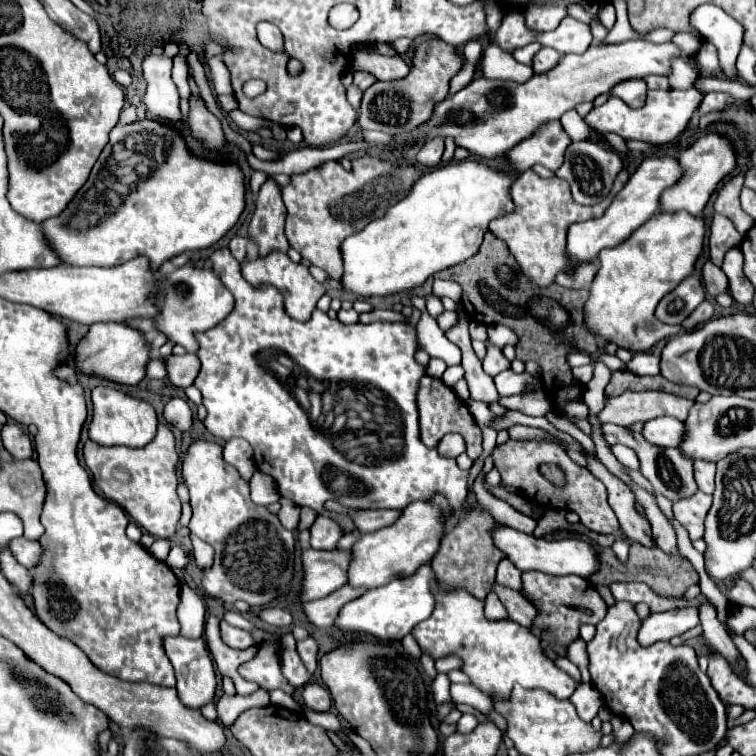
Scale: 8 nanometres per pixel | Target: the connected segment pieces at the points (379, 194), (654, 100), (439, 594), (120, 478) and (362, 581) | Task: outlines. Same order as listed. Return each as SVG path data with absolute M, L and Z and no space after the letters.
M375 157L355 159L353 165L357 165L357 169L353 173L347 173L339 161L325 161L325 163L305 171L305 173L291 175L289 185L281 187L281 197L283 197L283 203L287 207L285 237L287 237L289 245L295 251L299 251L303 259L321 267L331 279L341 277L341 255L339 255L341 241L345 237L361 231L369 221L385 215L385 211L393 203L397 203L399 199L403 199L409 193L409 187L415 183L415 175L419 175L415 167L407 167L407 165L399 167L397 163L381 161Z
M687 89L687 91L647 91L645 107L629 107L625 101L617 97L609 97L607 103L601 107L593 107L589 115L585 117L587 125L599 133L617 133L623 139L637 139L637 141L647 141L653 145L665 145L675 141L675 137L687 127L689 119L693 113L699 109L703 101L703 95L697 89Z
M435 581L431 591L435 595L435 611L427 621L419 623L411 631L423 653L431 655L435 661L451 655L459 657L463 663L461 671L489 697L495 695L497 699L509 699L515 683L521 683L525 689L545 689L557 699L571 697L579 683L575 683L555 665L553 659L547 657L539 637L535 637L529 627L511 619L487 619L483 613L485 603L475 599L465 587L447 591L439 581Z
M159 425L157 437L141 449L101 447L93 441L87 441L83 447L83 459L103 495L121 505L137 525L147 529L147 533L162 539L168 539L176 533L182 510L177 495L179 453L175 449L175 437L167 425Z
M433 497L433 501L411 503L403 515L387 529L379 529L373 533L363 533L351 547L351 561L347 569L347 585L351 587L383 587L393 579L403 579L413 575L423 563L429 561L433 553L437 553L439 539L443 533L441 523L449 515L449 505L441 497Z

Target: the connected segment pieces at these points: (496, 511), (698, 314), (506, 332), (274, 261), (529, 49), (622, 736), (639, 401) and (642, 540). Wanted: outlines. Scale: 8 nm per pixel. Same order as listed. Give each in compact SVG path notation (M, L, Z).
M481 477L475 479L475 495L477 495L477 501L479 501L479 507L485 509L497 523L501 525L507 525L507 527L513 527L513 529L519 529L523 533L533 533L537 521L517 509L513 509L509 503L505 503L503 499L497 499L493 497L481 483Z
M703 301L703 303L681 323L681 327L683 327L685 331L691 331L691 329L695 329L697 325L709 321L711 317L713 317L713 305L711 305L711 301Z
M489 325L487 327L488 342L497 345L497 347L503 347L503 345L515 345L517 343L517 335L509 329L509 327L503 327L503 325Z
M273 253L267 255L265 259L255 259L249 261L247 265L241 267L243 277L253 285L253 287L263 287L263 285L273 285L281 295L283 295L283 305L285 305L285 313L289 317L293 317L295 321L307 321L319 301L321 295L325 295L325 287L315 281L309 273L309 269L301 263L293 263L287 253Z
M529 43L529 45L525 45L525 47L513 49L513 53L511 53L511 55L513 55L519 63L531 65L531 59L533 59L533 55L535 55L539 49L541 49L541 45L539 45L539 43Z
M613 717L611 719L611 725L613 725L613 737L615 737L615 741L613 743L625 743L625 741L629 741L631 739L631 735L635 733L635 729L631 727L631 723L627 721L627 719L623 719L623 717Z
M627 391L619 397L607 399L605 407L597 413L597 419L601 423L615 423L623 427L661 415L671 415L679 421L685 421L691 405L693 401L663 391Z
M587 455L587 469L607 487L607 499L621 523L621 531L635 543L655 549L657 545L651 537L651 527L647 519L637 511L633 503L633 495L629 495L629 489L625 487L625 483L621 483L615 475L609 475L609 469L597 457Z

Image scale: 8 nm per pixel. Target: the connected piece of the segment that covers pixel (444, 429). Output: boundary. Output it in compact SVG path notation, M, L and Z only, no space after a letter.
M425 375L419 381L419 391L417 391L417 411L419 411L419 427L421 427L421 441L427 447L435 447L437 441L447 435L447 433L459 433L465 439L467 455L471 461L475 461L481 455L481 429L477 427L475 419L469 415L465 403L449 389L441 379Z

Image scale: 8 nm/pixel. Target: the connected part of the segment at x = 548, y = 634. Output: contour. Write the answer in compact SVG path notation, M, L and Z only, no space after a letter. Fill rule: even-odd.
M525 571L523 573L523 589L531 601L531 605L537 609L537 617L533 621L533 627L541 631L541 639L551 645L563 645L569 647L579 637L579 627L585 623L597 625L607 615L607 603L603 603L601 595L595 591L591 583L585 583L583 577L577 575L545 575L541 571ZM573 607L585 607L589 609L589 615L573 611Z

